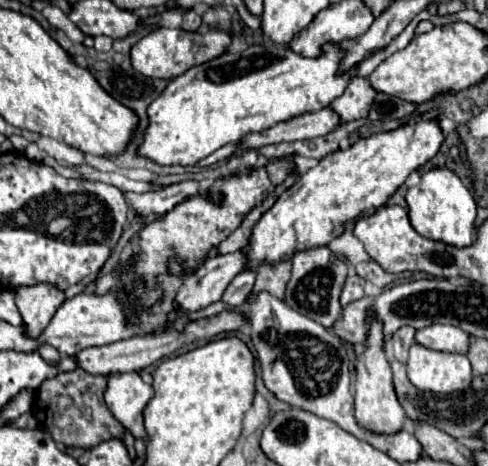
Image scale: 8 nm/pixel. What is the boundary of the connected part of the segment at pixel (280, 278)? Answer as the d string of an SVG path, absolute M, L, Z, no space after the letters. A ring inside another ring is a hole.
M282 261L278 265L260 265L256 269L256 283L254 283L252 295L260 291L268 291L274 297L284 299L286 283L290 279L290 269L292 269L290 261Z

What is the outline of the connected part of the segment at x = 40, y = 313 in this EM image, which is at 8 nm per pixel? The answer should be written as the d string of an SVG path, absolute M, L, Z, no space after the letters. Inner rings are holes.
M36 283L30 287L12 287L14 301L22 313L24 323L28 323L28 331L36 335L48 319L56 313L56 307L64 303L66 295L52 283Z

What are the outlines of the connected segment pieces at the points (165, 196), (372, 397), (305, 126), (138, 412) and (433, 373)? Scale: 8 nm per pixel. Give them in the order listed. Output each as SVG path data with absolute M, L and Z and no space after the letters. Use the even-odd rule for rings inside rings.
M190 179L190 181L168 185L160 191L148 191L142 195L136 195L136 193L124 193L124 195L130 201L130 209L134 213L142 215L148 223L152 217L156 219L156 217L168 213L176 203L180 203L188 195L196 195L198 191L200 191L200 183Z
M370 319L370 333L366 339L366 351L358 357L356 363L356 377L354 377L354 403L356 403L356 421L362 429L378 435L394 435L402 429L406 419L404 409L400 407L394 387L392 387L392 371L384 357L384 341L382 341L382 327L378 319Z
M324 107L314 113L304 113L300 117L294 117L286 123L278 123L270 129L246 135L240 141L240 147L236 155L242 153L242 147L262 147L270 143L282 143L282 141L298 141L298 139L314 139L322 137L326 133L332 133L340 127L340 115L332 107Z
M136 371L110 375L106 389L106 405L116 421L124 425L132 433L134 439L146 441L146 431L142 423L142 411L146 403L152 399L154 389L146 385Z
M414 343L408 357L408 379L420 391L452 393L472 381L472 367L466 355L442 353Z

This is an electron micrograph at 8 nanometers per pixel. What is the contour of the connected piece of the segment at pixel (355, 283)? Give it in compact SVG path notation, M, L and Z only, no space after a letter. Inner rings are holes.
M350 275L344 283L344 289L342 289L342 297L340 297L342 307L346 307L348 303L362 299L362 297L364 297L364 279L358 275Z

